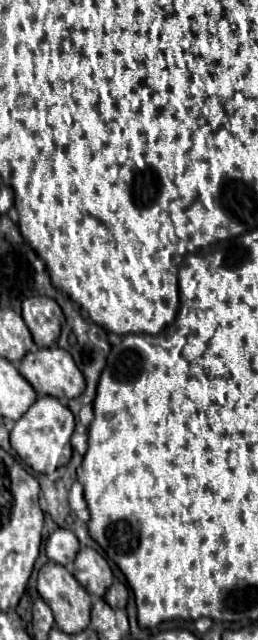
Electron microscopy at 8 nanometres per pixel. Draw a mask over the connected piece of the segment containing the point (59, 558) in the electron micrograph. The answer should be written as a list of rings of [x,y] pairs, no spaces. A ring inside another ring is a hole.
[[[58,528],[46,542],[46,556],[52,560],[52,562],[58,562],[62,566],[66,566],[68,570],[72,570],[72,562],[78,554],[78,538],[74,532],[66,530],[66,528]]]

